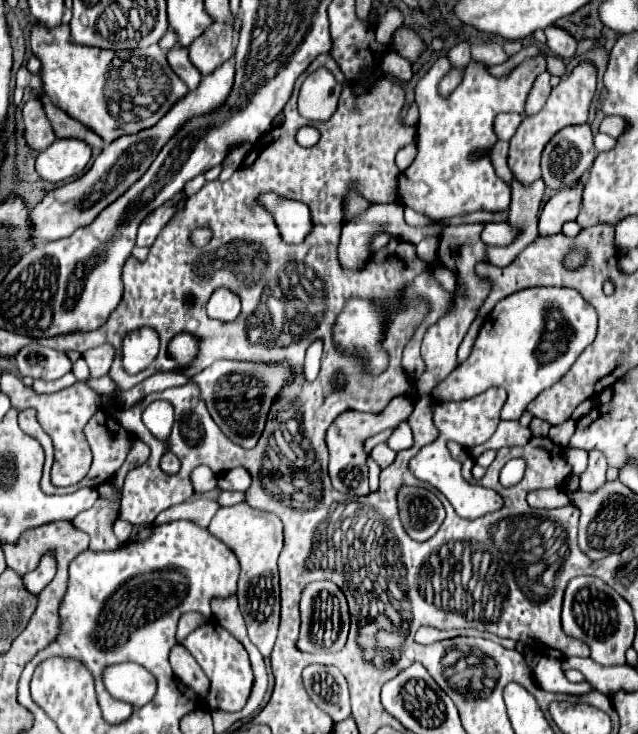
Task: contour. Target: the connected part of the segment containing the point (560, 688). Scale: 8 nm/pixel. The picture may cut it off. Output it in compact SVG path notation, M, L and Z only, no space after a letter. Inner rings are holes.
M541 656L535 670L535 680L539 682L539 686L545 692L557 692L557 694L571 694L571 696L583 696L593 692L595 688L589 682L581 682L581 684L573 684L565 678L563 670L561 670L561 662L557 658L547 658Z

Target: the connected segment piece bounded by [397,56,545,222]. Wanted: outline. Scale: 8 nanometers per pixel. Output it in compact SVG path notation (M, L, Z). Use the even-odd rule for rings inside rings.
M441 56L415 88L415 102L419 106L417 158L405 172L399 174L397 180L397 202L413 208L433 222L479 210L503 212L509 208L509 188L505 188L505 184L497 178L489 158L489 150L497 142L493 122L501 112L525 112L525 102L533 82L541 72L545 72L545 60L527 60L505 80L491 76L483 62L471 62L465 66L463 80L453 94L449 98L441 98L437 84L451 68L449 58ZM475 152L481 152L481 156L473 158Z

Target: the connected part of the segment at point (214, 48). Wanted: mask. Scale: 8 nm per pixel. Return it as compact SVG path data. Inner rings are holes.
M211 24L189 46L189 60L205 76L231 56L231 42L233 42L233 26Z

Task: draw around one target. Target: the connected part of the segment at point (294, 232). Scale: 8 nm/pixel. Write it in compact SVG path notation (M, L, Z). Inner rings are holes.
M265 192L259 196L265 210L273 216L279 236L285 244L301 244L313 230L313 220L309 206L297 200L287 200L275 192Z

